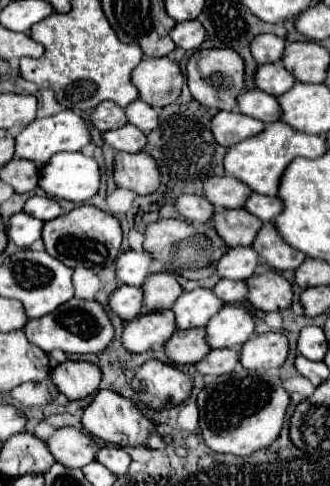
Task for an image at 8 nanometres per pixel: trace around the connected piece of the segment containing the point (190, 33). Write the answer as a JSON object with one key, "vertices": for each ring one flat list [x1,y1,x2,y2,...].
{"vertices":[[199,21,177,23,171,31,171,39,177,43,177,47,183,47,187,51,199,49,205,41,205,27,201,27]]}

